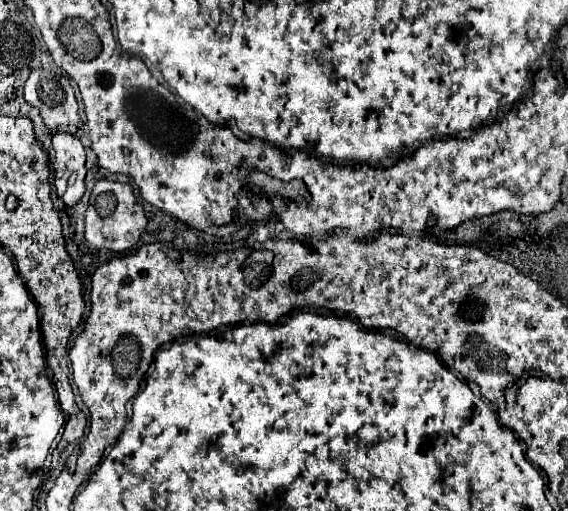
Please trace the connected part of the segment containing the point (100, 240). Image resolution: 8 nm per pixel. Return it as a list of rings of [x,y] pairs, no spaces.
[[[100,180],[92,190],[90,202],[92,206],[88,206],[86,210],[86,232],[84,232],[86,242],[96,250],[110,250],[116,254],[128,252],[140,240],[148,224],[142,206],[136,202],[132,194],[132,188],[128,184]]]

